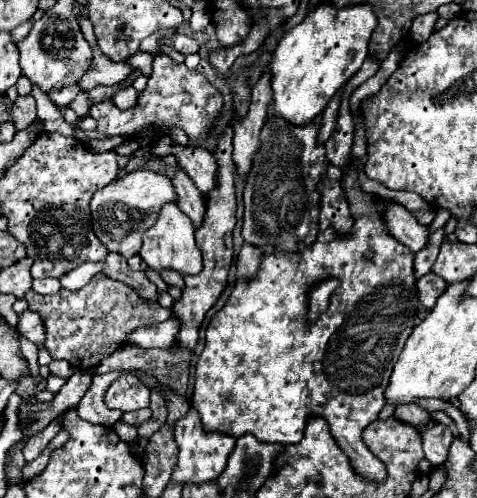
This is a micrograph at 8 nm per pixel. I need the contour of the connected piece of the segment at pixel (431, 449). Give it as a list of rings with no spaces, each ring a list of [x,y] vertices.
[[[440,423],[434,429],[422,431],[424,453],[426,453],[426,459],[432,463],[432,467],[440,467],[446,463],[452,439],[454,439],[452,431]]]

